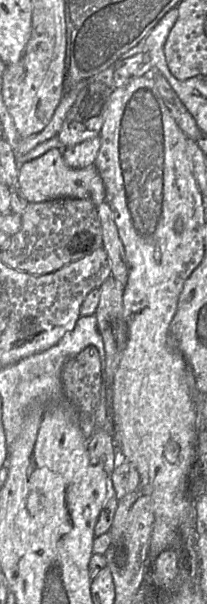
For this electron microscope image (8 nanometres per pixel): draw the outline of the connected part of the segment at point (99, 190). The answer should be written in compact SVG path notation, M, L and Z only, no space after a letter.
M53 148L42 156L19 166L18 189L29 203L40 203L58 198L87 199L99 206L106 200L106 189L94 165L75 169L64 161L62 148Z

